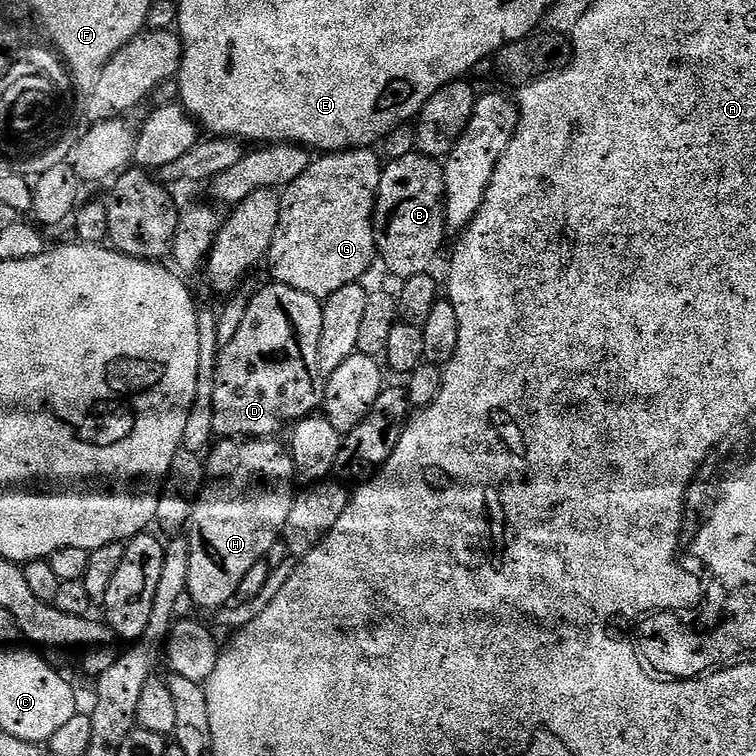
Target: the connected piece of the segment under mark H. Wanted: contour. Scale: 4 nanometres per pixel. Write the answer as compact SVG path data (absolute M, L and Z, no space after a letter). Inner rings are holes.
M252 438L247 442L220 442L211 449L210 455L206 460L206 472L210 479L205 483L204 488L200 492L199 498L196 500L196 505L192 511L192 518L190 527L186 532L186 539L188 542L188 549L190 550L190 578L188 579L188 595L189 601L193 600L200 608L213 608L219 610L221 608L229 607L236 600L238 594L238 586L242 582L242 578L255 564L261 563L266 556L270 554L270 550L275 544L281 543L284 527L286 526L286 518L290 518L290 506L294 499L294 481L296 478L296 471L294 470L294 462L291 455L280 444L275 444L277 441L272 438Z

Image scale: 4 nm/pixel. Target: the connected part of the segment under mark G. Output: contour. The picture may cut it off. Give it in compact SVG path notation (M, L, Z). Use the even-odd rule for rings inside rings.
M353 148L351 152L332 152L321 155L319 158L313 159L309 163L306 171L298 177L287 188L283 189L281 199L281 217L278 218L277 232L274 234L274 242L270 246L266 257L266 268L272 271L271 279L278 284L286 286L294 286L294 290L302 290L306 294L315 296L317 300L323 302L327 300L330 294L334 294L338 290L342 290L342 286L347 284L355 284L363 281L364 275L368 272L372 260L377 259L376 251L376 235L374 234L374 226L372 225L372 215L376 212L376 195L378 194L378 186L380 185L380 174L382 171L382 160L379 155L375 156L372 148Z

